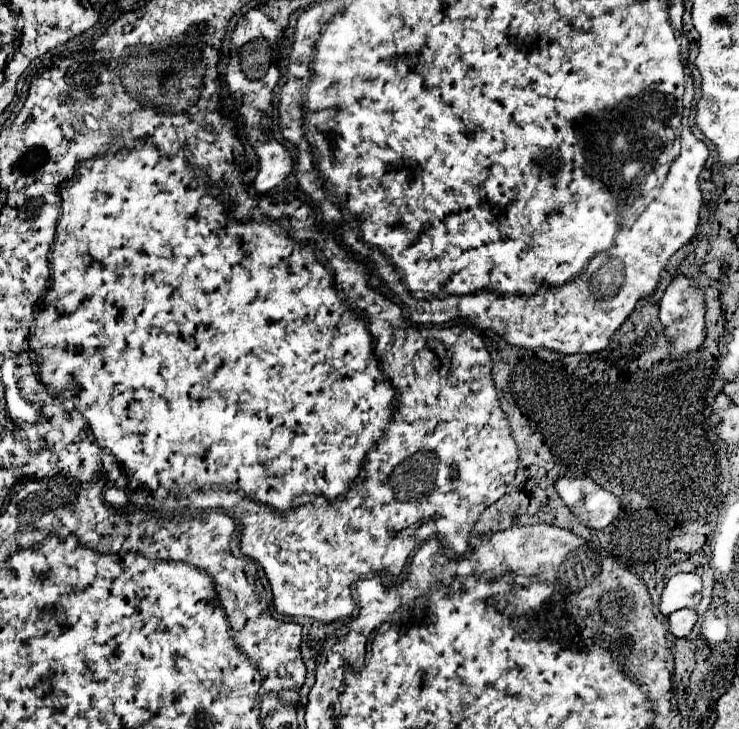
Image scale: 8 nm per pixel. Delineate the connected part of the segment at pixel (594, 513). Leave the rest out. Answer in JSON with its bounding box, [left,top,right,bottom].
[554,476,620,528]

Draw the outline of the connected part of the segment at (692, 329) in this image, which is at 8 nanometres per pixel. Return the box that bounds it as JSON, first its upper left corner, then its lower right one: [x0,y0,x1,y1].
[660,276,704,360]

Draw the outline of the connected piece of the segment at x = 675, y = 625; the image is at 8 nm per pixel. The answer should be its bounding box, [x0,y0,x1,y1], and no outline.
[670,608,698,638]

